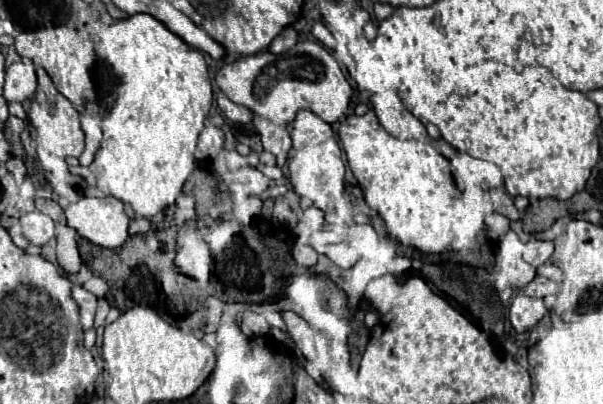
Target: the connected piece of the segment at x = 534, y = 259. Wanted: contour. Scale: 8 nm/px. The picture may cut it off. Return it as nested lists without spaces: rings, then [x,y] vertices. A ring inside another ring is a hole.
[[[529,240],[525,246],[525,262],[529,262],[531,266],[541,266],[545,264],[553,254],[553,242],[549,240]]]

